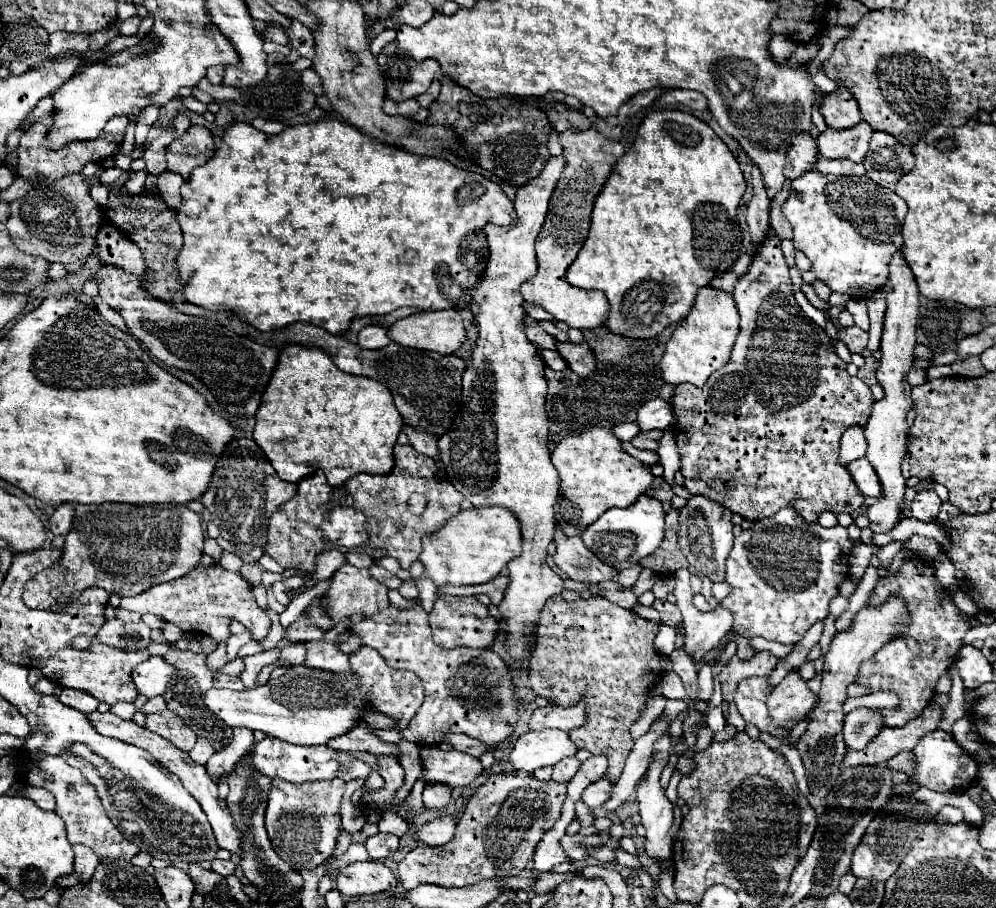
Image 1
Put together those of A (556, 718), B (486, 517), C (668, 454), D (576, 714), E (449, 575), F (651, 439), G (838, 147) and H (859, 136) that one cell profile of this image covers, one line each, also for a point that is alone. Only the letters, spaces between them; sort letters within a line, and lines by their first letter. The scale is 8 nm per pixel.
A D
B E
C
F
G H

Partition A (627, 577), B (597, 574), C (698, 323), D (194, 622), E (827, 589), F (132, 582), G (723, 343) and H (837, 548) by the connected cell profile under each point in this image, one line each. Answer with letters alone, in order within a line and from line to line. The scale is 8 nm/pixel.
A
B
C G
D
E H
F

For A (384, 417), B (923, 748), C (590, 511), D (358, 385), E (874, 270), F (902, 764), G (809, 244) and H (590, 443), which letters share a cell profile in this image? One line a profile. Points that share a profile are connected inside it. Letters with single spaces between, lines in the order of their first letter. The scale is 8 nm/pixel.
A D
B
C H
E G
F

